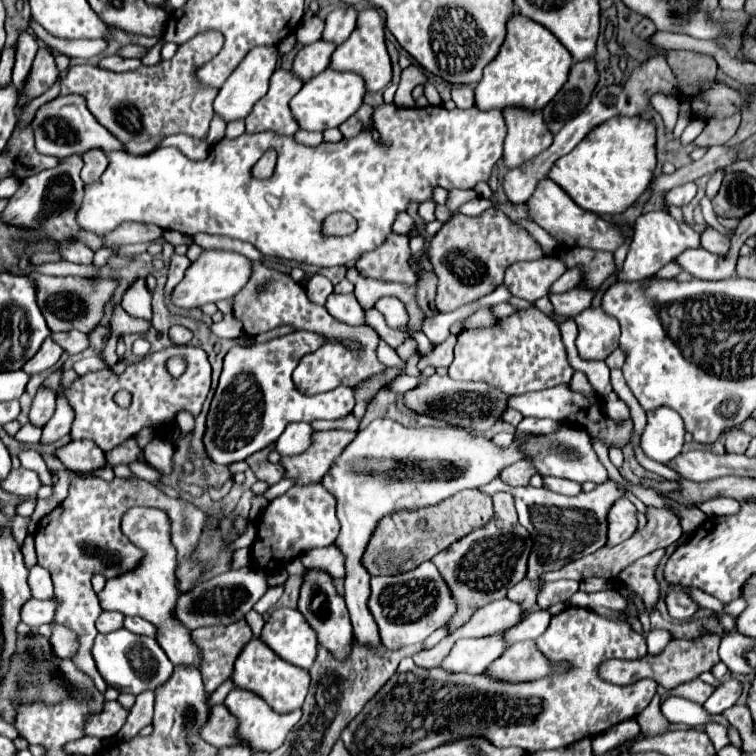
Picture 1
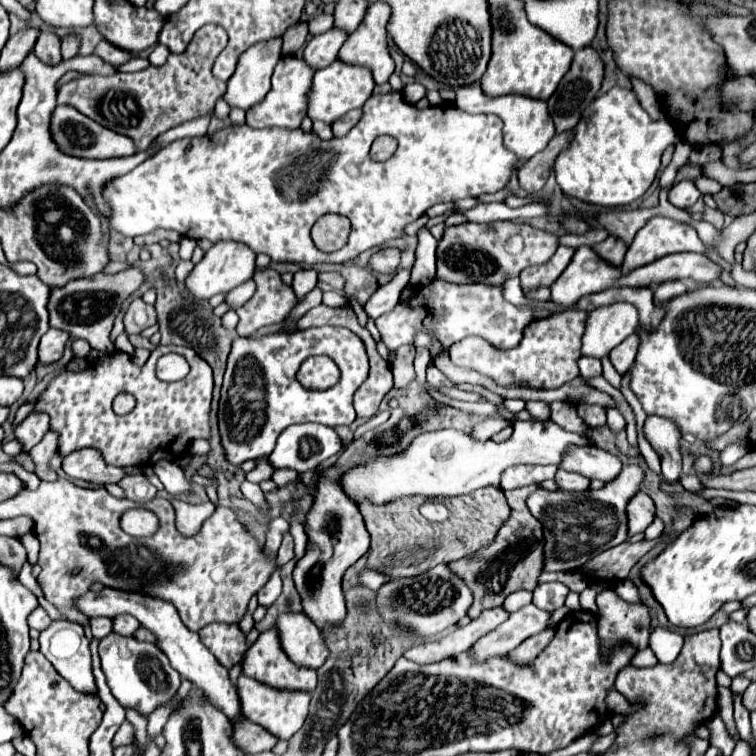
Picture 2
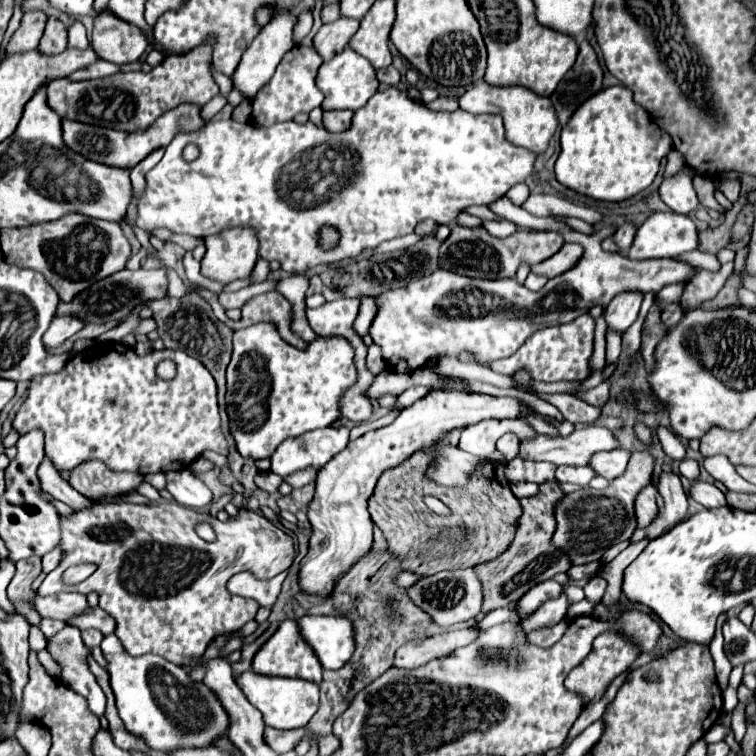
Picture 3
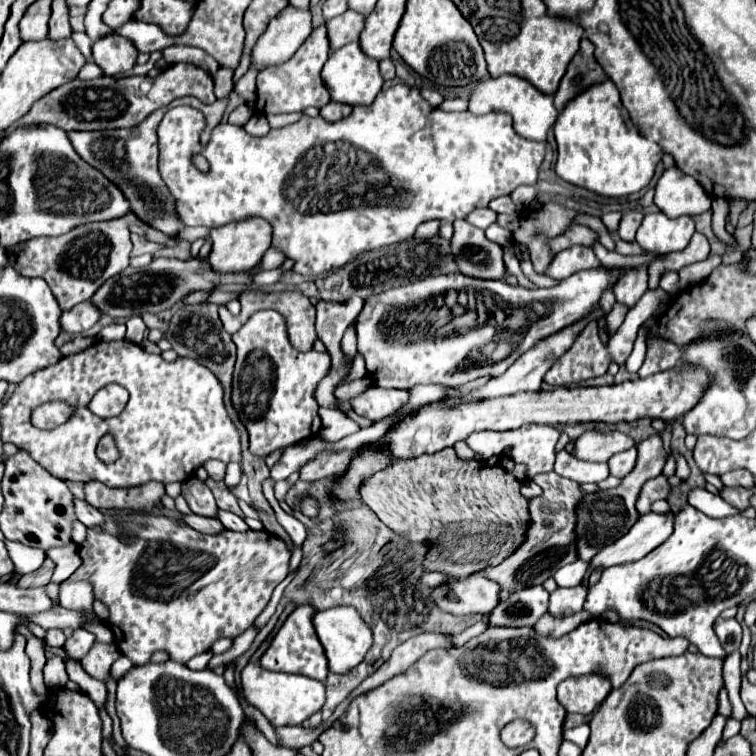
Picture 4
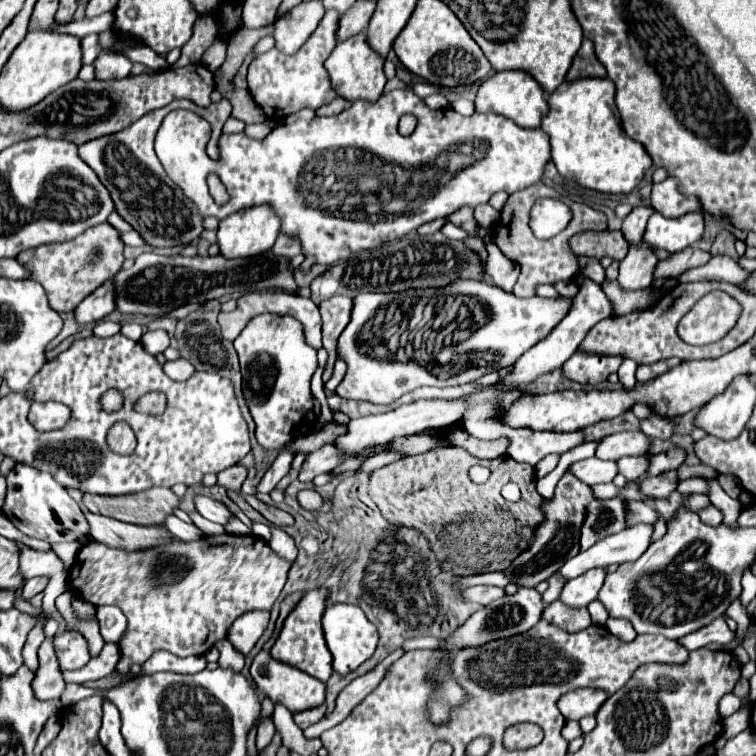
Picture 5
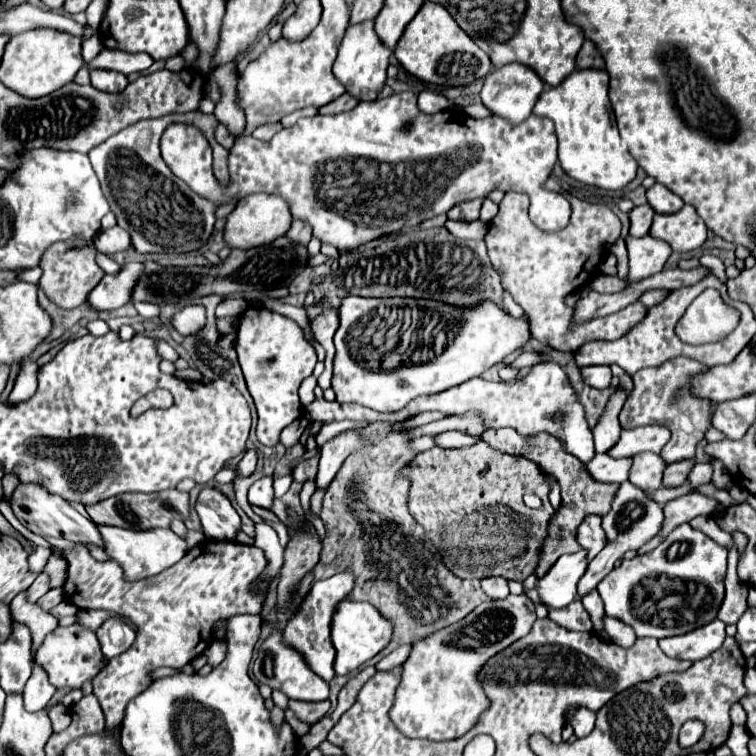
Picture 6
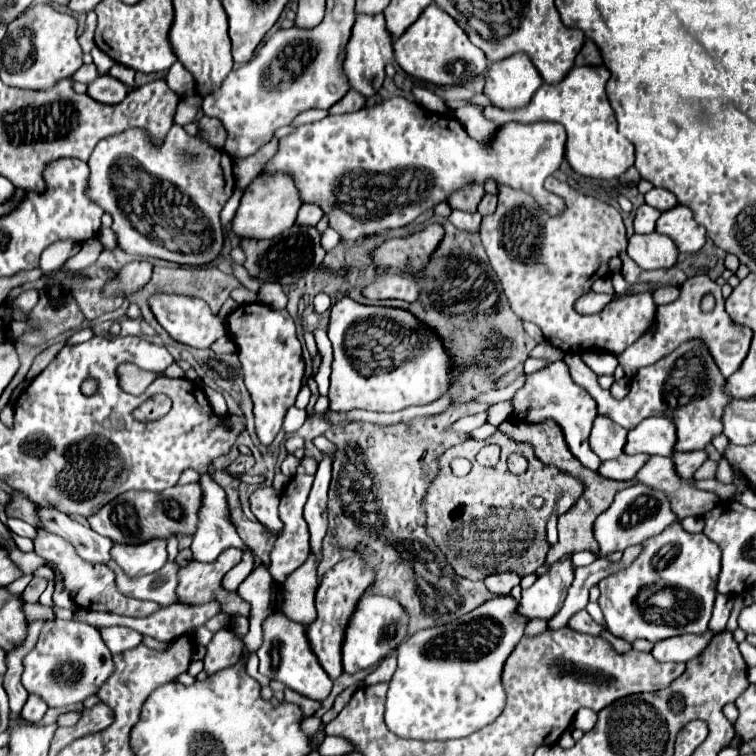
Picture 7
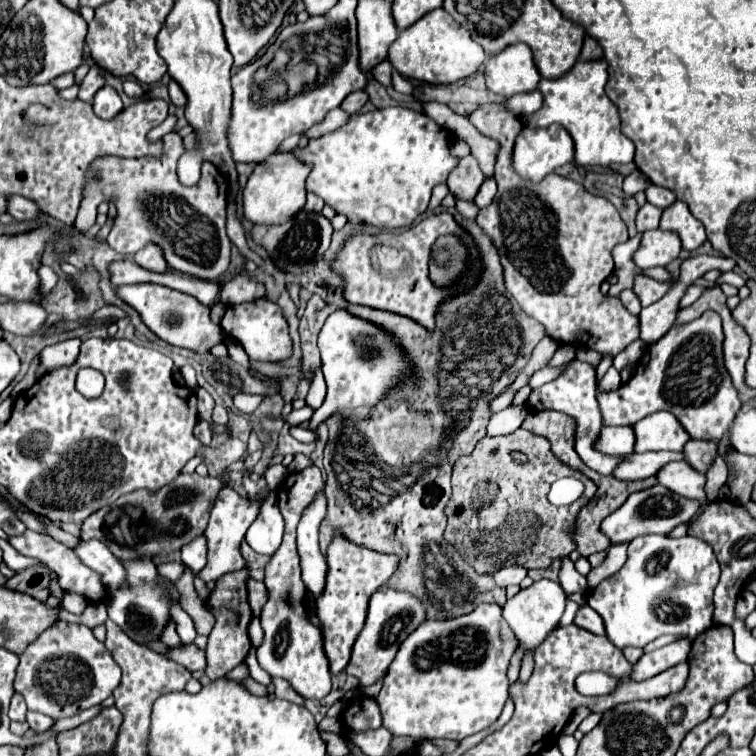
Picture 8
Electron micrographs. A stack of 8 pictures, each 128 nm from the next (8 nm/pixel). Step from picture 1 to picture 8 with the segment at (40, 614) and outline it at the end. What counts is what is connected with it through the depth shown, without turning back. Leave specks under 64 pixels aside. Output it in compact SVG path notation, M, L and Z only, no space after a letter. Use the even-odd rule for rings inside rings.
M28 712L28 726L30 726L30 730L34 730L36 734L42 734L42 732L46 732L46 730L50 730L52 728L52 718L48 718L48 716L44 716L44 714L40 714L40 712Z

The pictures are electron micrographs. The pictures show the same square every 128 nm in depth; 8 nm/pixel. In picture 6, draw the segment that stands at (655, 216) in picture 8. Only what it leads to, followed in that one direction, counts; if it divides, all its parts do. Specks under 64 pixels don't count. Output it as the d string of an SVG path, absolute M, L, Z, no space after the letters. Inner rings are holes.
M648 204L636 206L630 212L630 234L632 236L644 236L644 234L648 234L648 230L652 226L652 218L654 218L652 206L648 206Z

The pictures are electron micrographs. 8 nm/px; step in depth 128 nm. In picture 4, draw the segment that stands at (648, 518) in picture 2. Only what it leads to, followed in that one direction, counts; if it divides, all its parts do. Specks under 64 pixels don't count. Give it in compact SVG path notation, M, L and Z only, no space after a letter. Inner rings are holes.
M664 474L648 480L640 490L640 498L638 498L638 504L636 504L638 512L648 514L652 502L656 502L660 498L668 498L670 492L672 492L672 486L670 486L670 482L668 482L668 478Z

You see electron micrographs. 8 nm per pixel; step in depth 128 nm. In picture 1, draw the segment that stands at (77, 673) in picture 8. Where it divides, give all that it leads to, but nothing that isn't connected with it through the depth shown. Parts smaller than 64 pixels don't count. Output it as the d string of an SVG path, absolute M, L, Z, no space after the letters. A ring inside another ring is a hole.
M102 612L96 620L96 628L102 634L110 634L114 630L120 630L124 622L124 616L120 612Z

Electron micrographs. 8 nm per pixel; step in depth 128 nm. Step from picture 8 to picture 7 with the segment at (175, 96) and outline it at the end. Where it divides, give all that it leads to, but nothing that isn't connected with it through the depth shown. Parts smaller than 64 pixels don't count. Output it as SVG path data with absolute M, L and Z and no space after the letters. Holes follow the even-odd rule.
M176 62L170 70L168 70L168 76L166 76L166 84L172 92L178 92L178 96L184 100L184 98L190 98L194 94L194 80L192 76L188 74L188 70Z

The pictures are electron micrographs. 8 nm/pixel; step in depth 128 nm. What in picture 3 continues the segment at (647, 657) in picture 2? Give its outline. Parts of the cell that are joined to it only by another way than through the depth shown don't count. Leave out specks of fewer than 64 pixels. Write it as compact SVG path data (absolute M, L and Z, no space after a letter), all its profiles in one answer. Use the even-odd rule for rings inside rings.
M626 674L618 676L612 684L607 688L606 693L602 699L594 704L586 706L578 719L575 721L571 727L567 739L565 742L572 741L582 730L586 729L590 724L602 717L602 714L605 712L607 706L614 700L620 684L624 682Z

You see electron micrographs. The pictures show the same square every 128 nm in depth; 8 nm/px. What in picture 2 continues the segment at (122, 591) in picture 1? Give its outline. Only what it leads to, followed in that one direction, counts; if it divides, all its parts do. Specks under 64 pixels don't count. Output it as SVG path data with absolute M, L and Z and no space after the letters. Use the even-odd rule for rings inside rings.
M133 508L124 514L122 528L132 536L152 536L156 534L158 522L152 511L146 508ZM104 588L102 592L86 592L86 594L78 596L74 600L74 604L76 604L76 610L82 612L86 618L96 618L96 616L110 618L110 616L118 616L118 614L132 614L138 622L142 622L146 628L150 628L156 634L160 650L168 656L172 668L178 670L182 678L194 682L196 688L206 696L206 700L210 704L214 704L218 710L222 710L230 722L236 722L238 718L242 718L238 688L230 682L228 668L220 666L220 662L214 658L214 654L208 652L208 648L204 648L198 634L188 632L188 628L184 628L176 608L172 608L170 604L164 604L162 600L152 600L152 598L140 596L136 592L120 592L120 590L112 590L112 588Z

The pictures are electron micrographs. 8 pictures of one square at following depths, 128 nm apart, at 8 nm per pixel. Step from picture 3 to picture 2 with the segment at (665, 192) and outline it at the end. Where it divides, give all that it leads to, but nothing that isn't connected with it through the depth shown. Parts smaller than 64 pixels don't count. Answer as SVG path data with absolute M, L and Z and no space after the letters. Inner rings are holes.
M680 182L672 186L672 190L668 192L668 200L682 210L690 208L698 198L700 198L700 190L694 186L694 182Z

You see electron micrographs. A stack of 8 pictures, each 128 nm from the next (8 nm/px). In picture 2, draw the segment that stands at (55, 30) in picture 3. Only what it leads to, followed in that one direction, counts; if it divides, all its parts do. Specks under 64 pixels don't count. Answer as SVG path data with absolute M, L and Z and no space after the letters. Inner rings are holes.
M42 32L36 40L34 54L44 64L58 64L58 60L62 60L62 56L60 56L60 38L54 32Z

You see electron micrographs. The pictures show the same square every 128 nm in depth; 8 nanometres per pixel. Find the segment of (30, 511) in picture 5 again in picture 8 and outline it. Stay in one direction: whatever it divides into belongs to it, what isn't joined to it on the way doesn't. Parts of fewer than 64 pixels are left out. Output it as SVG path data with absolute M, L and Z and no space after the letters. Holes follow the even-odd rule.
M86 540L80 542L80 546L74 550L76 556L94 572L100 574L104 588L112 594L116 592L124 582L126 582L126 570L122 566L120 560L116 560L108 548L104 548L104 544L100 544L98 540Z

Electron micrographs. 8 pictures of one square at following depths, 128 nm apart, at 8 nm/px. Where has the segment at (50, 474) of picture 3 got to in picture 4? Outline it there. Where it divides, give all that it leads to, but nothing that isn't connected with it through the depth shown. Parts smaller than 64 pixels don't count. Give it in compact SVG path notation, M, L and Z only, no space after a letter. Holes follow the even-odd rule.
M74 500L74 506L76 506L76 516L78 520L86 526L86 528L94 528L94 526L100 526L104 524L104 514L96 508L92 508L90 504L82 502L82 500Z

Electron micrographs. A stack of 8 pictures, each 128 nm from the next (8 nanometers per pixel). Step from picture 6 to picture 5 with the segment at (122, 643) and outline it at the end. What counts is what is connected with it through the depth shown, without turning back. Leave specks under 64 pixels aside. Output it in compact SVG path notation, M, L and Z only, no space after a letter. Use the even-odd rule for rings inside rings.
M98 606L96 608L96 616L100 622L100 634L104 638L104 642L112 642L118 644L126 632L126 616L120 612L120 608L116 606Z

